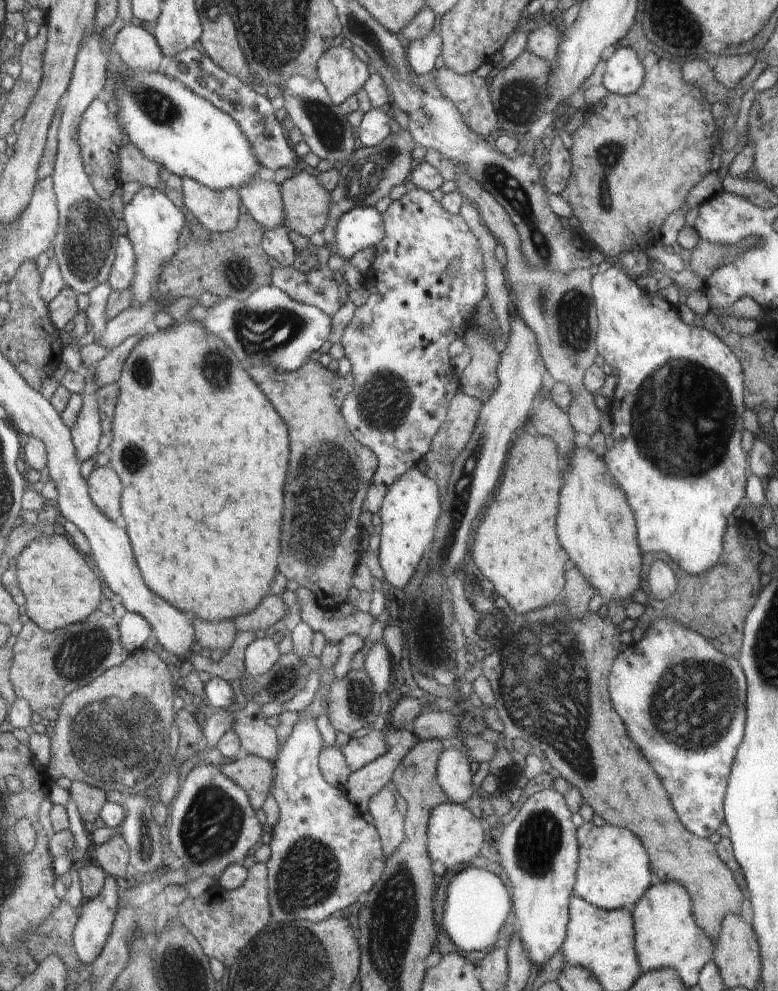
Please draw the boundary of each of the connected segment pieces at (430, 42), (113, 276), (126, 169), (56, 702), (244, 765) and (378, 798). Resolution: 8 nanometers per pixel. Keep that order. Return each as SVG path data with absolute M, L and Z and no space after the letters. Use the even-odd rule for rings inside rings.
M432 28L424 38L412 40L407 49L407 60L413 76L428 74L435 70L436 59L442 53L442 38L440 33Z
M118 236L116 244L115 258L107 283L111 290L122 292L128 290L134 282L136 276L136 252L134 246L127 236Z
M131 141L123 144L119 151L119 177L123 183L139 182L156 189L159 165L142 154Z
M101 611L62 631L45 632L34 622L26 622L12 648L13 662L9 678L14 693L24 698L31 711L39 714L43 721L55 722L66 694L91 684L104 672L127 661L129 653L120 644L118 626L112 615Z
M243 753L244 757L220 765L222 772L235 781L250 796L251 805L256 811L262 809L264 800L270 796L272 784L272 766L268 760Z
M390 783L380 792L376 792L370 798L368 810L374 819L376 830L380 832L384 856L394 854L404 837L404 817L396 808L395 786Z

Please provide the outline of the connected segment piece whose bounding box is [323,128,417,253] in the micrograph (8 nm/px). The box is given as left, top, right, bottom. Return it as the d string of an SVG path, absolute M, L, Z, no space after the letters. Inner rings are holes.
M400 128L398 133L390 132L377 146L358 145L350 154L346 165L339 167L339 180L331 193L330 215L323 230L325 245L330 253L332 253L332 242L336 236L338 222L346 212L358 207L375 206L380 198L389 196L395 186L404 185L408 181L415 165L412 151L416 147L410 132Z

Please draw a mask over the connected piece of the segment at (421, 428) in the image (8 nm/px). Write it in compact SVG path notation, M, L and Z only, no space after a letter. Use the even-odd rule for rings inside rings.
M416 188L408 190L400 200L394 200L384 214L385 235L383 241L376 246L376 256L372 262L372 270L365 275L367 283L364 284L364 289L368 291L368 299L362 306L358 307L354 312L353 321L348 324L344 330L341 340L344 347L345 358L352 364L351 374L354 376L354 388L347 396L346 402L343 404L343 416L346 418L350 432L354 434L356 440L364 447L370 448L378 458L378 471L371 480L371 489L368 492L367 504L368 511L372 515L379 513L383 507L383 500L387 497L387 493L398 482L396 476L404 476L408 471L411 471L412 466L430 450L430 442L432 438L439 433L441 427L446 422L446 410L450 407L450 402L455 400L458 394L458 386L462 386L462 382L458 382L456 372L452 370L455 362L450 362L448 356L448 346L456 340L464 337L464 322L470 322L472 312L485 297L485 276L484 276L484 260L478 243L476 234L472 232L471 226L467 224L462 216L450 215L439 202L437 202L430 192ZM457 257L460 261L460 270L456 274L448 274L450 262Z

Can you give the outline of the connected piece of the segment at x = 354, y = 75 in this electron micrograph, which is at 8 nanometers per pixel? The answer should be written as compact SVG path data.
M340 45L330 48L320 56L318 74L318 80L324 84L331 102L341 106L364 87L372 71L350 48Z

